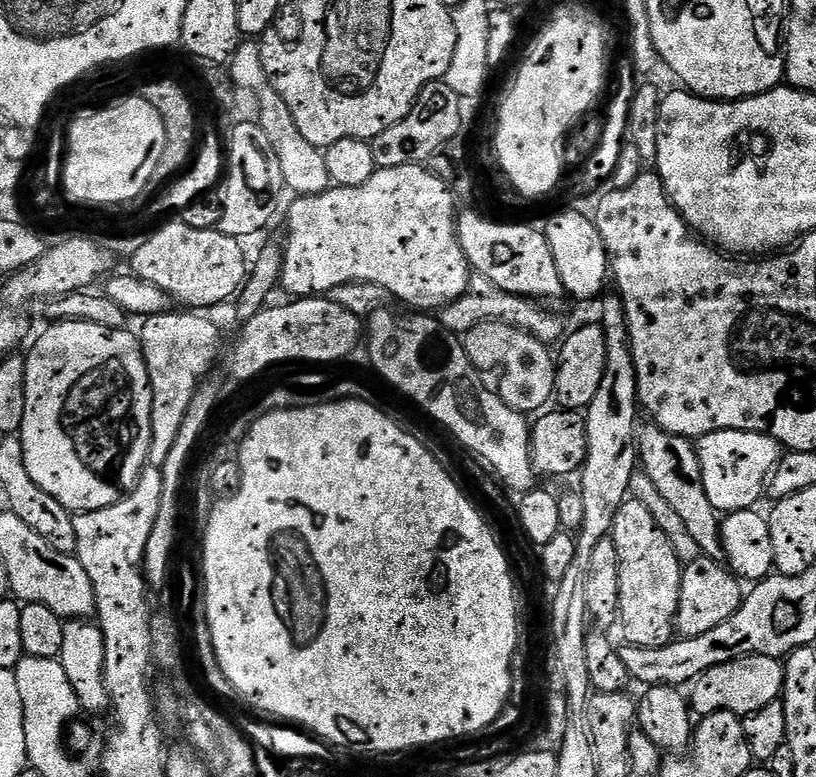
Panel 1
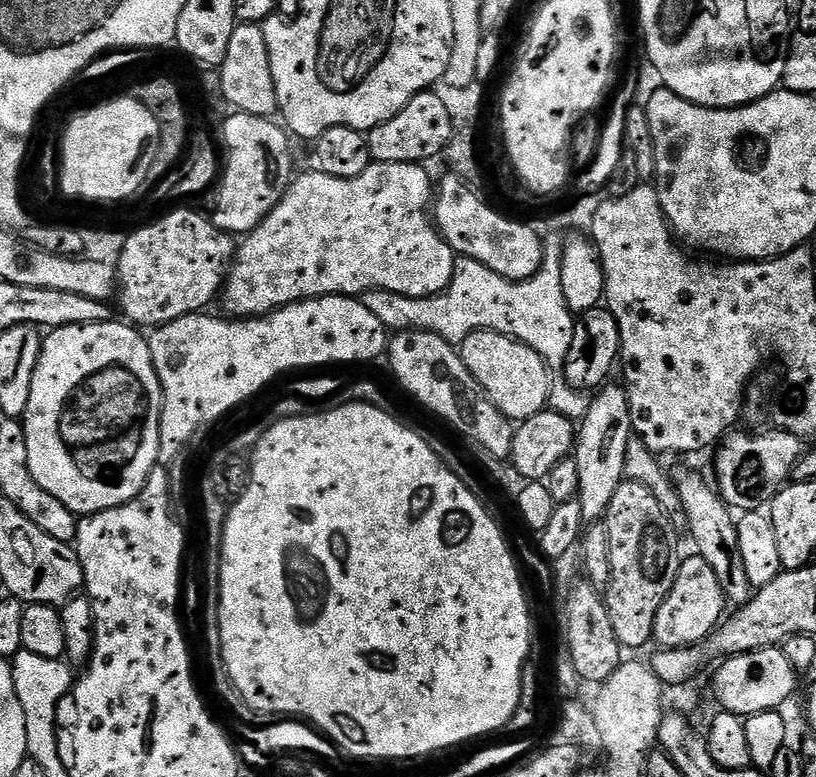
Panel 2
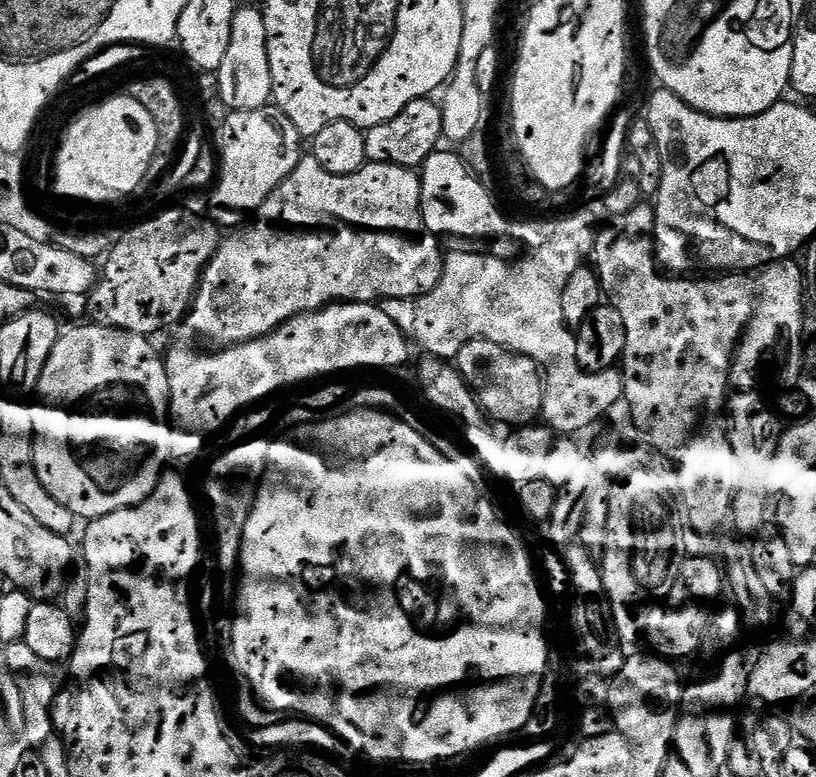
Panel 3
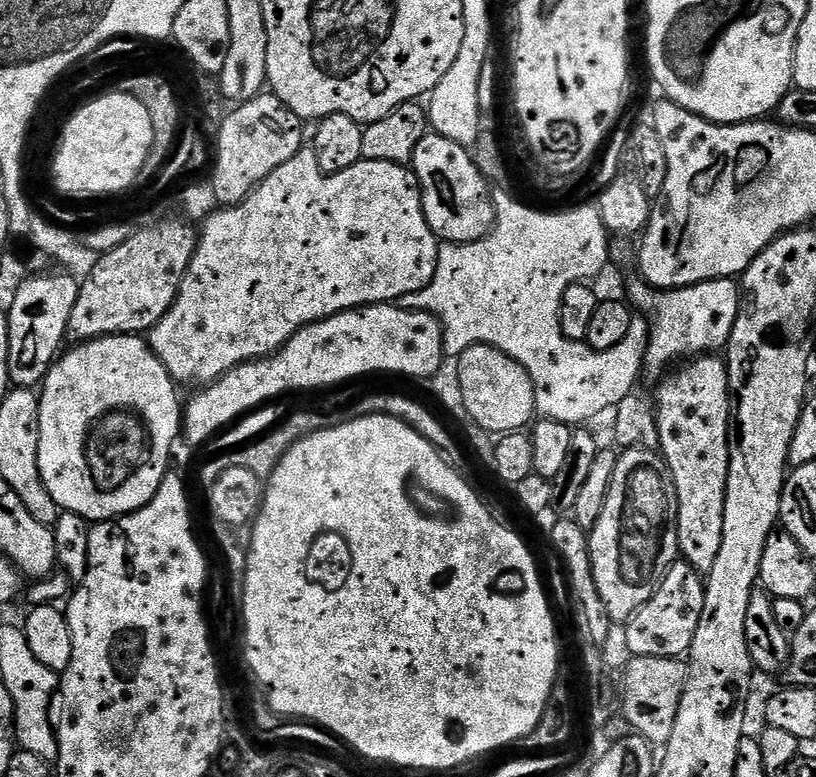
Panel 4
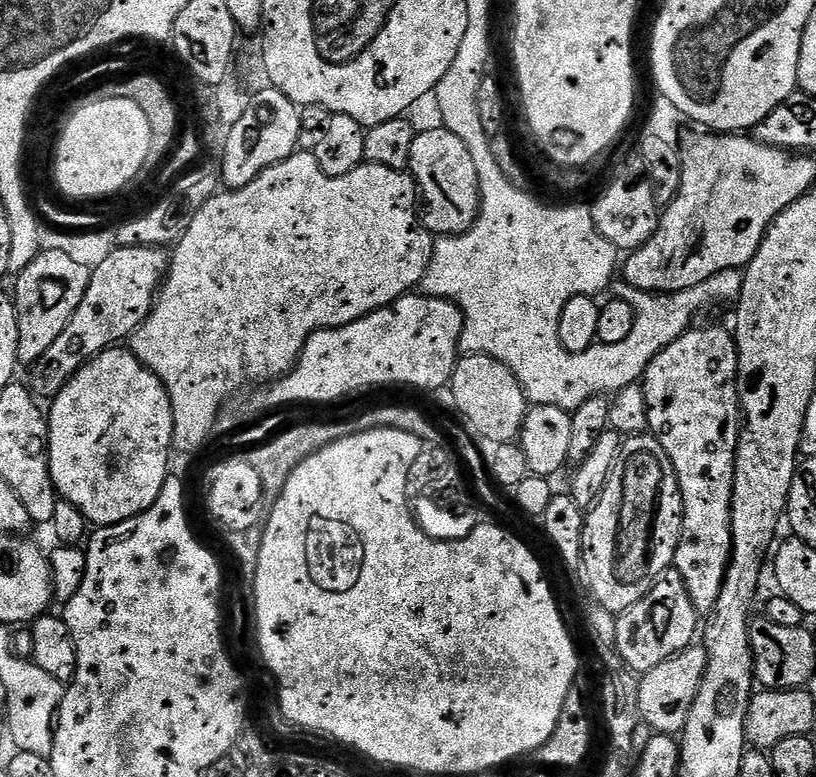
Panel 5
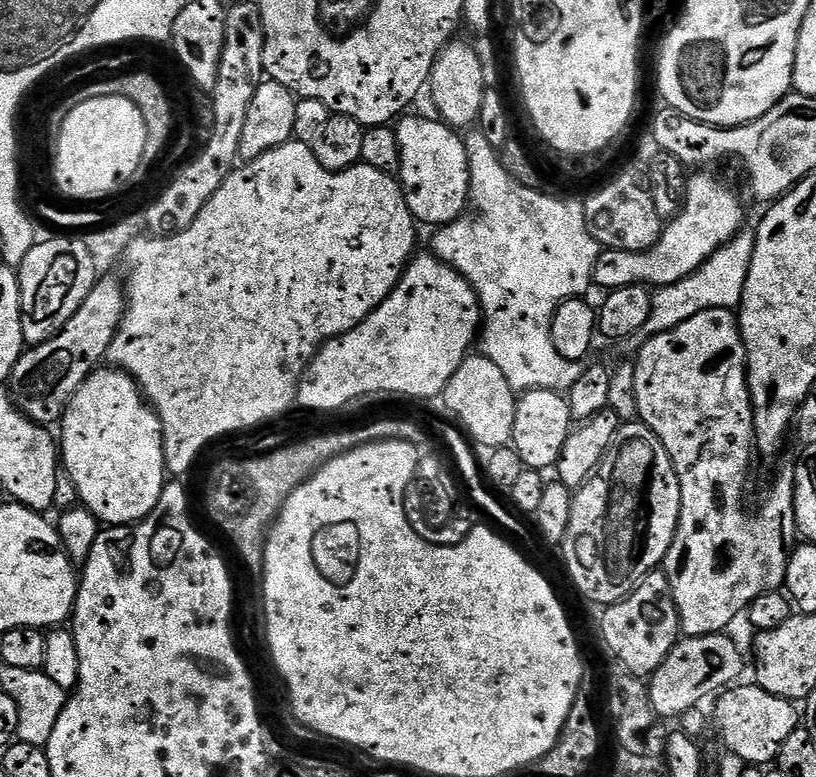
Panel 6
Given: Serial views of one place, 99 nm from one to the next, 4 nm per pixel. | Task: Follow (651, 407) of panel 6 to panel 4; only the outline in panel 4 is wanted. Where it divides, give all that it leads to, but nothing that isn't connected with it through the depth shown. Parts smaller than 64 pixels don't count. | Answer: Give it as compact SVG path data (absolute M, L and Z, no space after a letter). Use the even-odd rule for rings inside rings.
M716 354L697 356L681 363L659 384L654 400L659 453L667 462L676 487L680 556L697 572L707 574L714 566L714 558L718 558L718 546L722 546L728 485L728 421L732 415L728 365Z

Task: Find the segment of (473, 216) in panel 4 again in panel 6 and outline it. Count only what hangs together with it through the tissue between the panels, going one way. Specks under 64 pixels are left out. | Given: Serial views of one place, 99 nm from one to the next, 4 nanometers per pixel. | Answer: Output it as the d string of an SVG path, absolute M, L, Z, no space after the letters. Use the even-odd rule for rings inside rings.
M407 116L395 125L400 151L398 179L406 202L421 225L452 224L465 215L470 204L470 170L461 133L439 118Z

